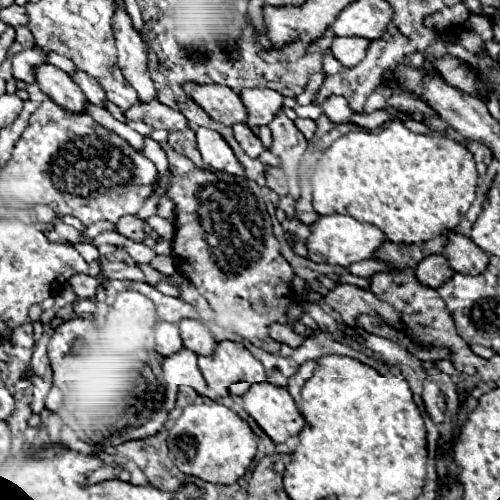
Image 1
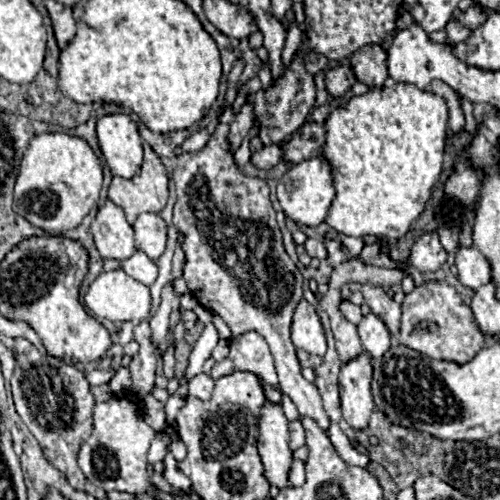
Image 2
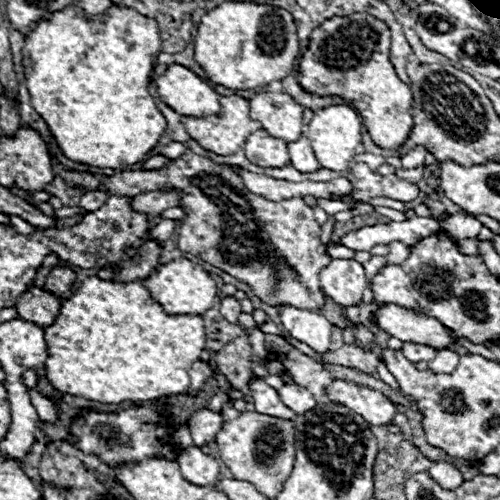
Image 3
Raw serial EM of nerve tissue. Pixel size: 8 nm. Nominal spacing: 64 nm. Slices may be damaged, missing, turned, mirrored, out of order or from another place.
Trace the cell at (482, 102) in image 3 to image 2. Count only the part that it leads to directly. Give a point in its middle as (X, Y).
(55, 402)

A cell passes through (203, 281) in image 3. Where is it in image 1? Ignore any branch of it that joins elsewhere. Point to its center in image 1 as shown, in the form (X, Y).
(341, 239)

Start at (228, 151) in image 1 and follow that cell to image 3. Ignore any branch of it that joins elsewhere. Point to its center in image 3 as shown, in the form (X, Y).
(315, 330)

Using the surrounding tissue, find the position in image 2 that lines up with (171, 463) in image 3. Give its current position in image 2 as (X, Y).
(476, 241)

